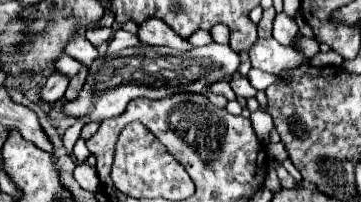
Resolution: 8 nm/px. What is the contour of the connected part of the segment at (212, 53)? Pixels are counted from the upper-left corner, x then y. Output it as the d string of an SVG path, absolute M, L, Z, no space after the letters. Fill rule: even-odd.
M116 29L108 41L106 55L92 61L80 97L76 101L68 101L64 105L64 113L72 117L86 117L86 123L104 121L122 113L126 105L138 97L164 99L174 93L202 93L204 87L236 73L238 65L240 57L230 49L230 45L212 41L204 47L178 53L178 49L164 45L142 45L132 33Z

